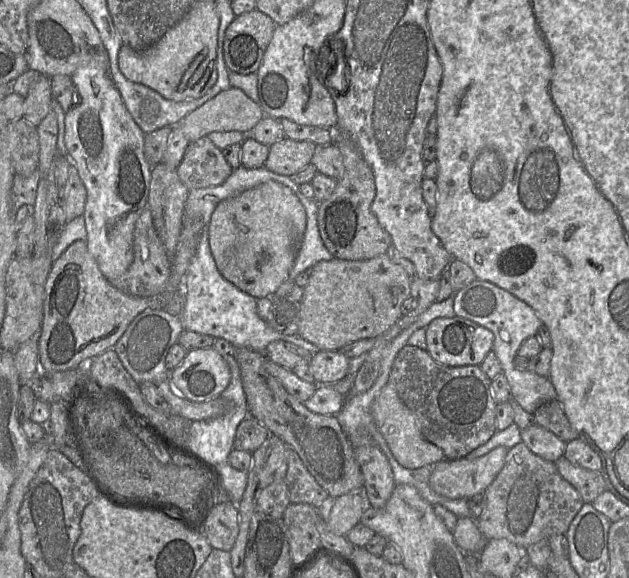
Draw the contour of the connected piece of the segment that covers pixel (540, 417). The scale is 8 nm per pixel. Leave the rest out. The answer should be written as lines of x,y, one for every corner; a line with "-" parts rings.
557,399
538,407
533,417
536,424
550,430
566,443
578,437
578,433
572,428
561,403

